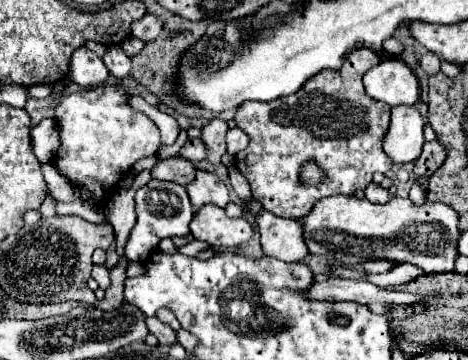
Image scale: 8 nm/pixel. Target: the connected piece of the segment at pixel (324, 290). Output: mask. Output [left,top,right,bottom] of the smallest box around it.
[308,278,422,304]

